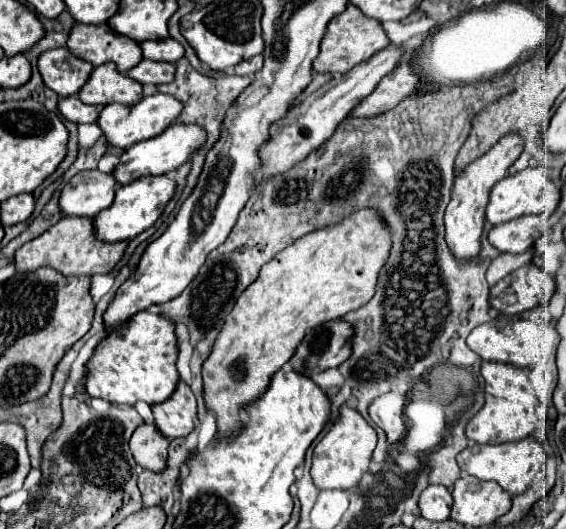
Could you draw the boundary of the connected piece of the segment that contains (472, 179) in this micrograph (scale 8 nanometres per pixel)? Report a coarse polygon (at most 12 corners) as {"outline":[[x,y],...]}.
{"outline":[[508,133],[454,179],[446,243],[458,259],[480,251],[490,189],[524,139]]}

